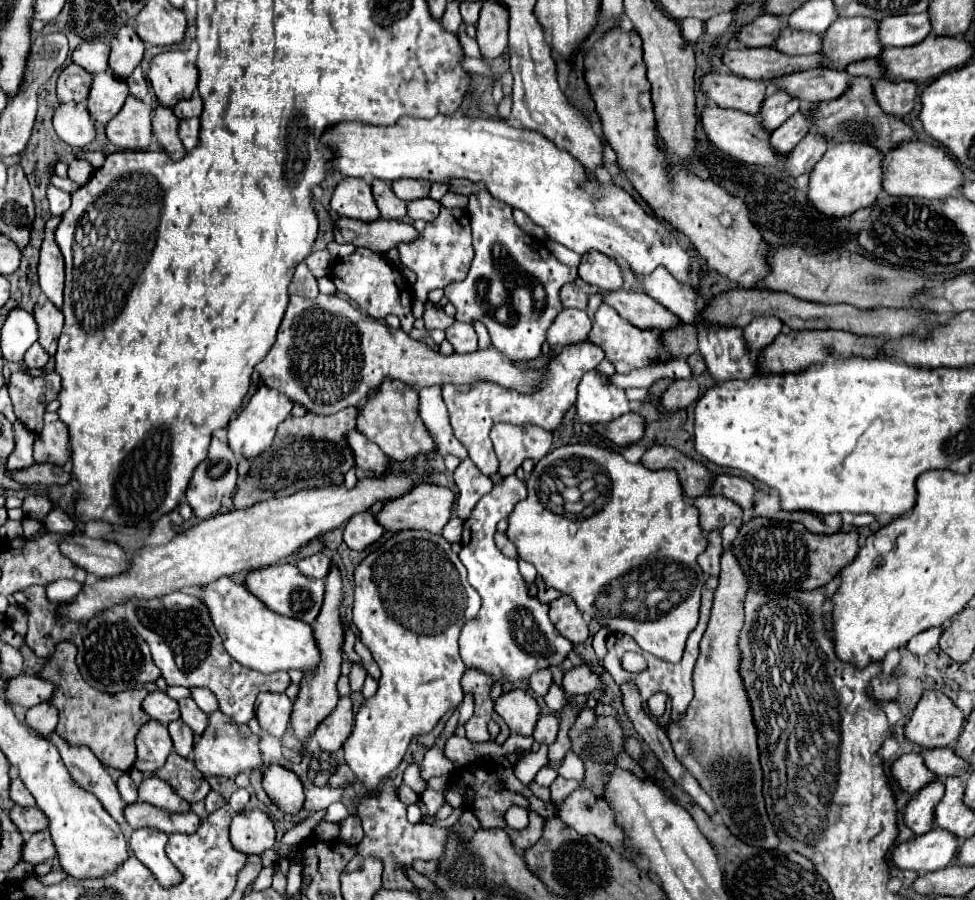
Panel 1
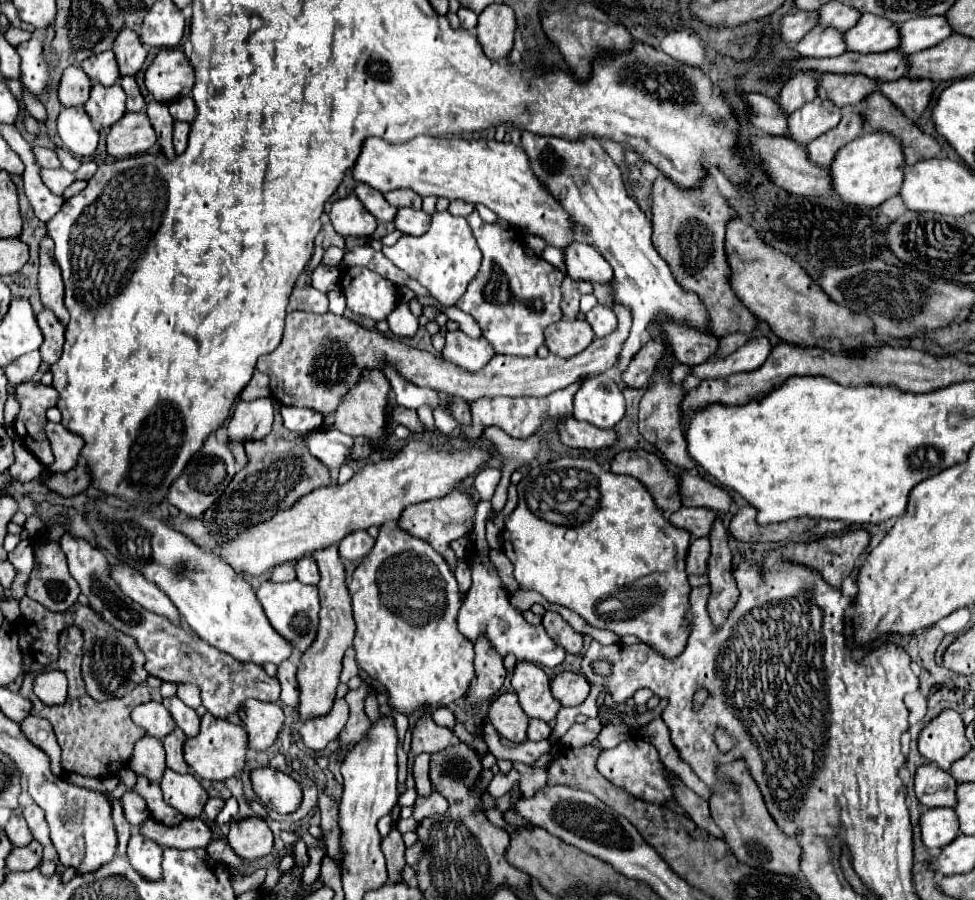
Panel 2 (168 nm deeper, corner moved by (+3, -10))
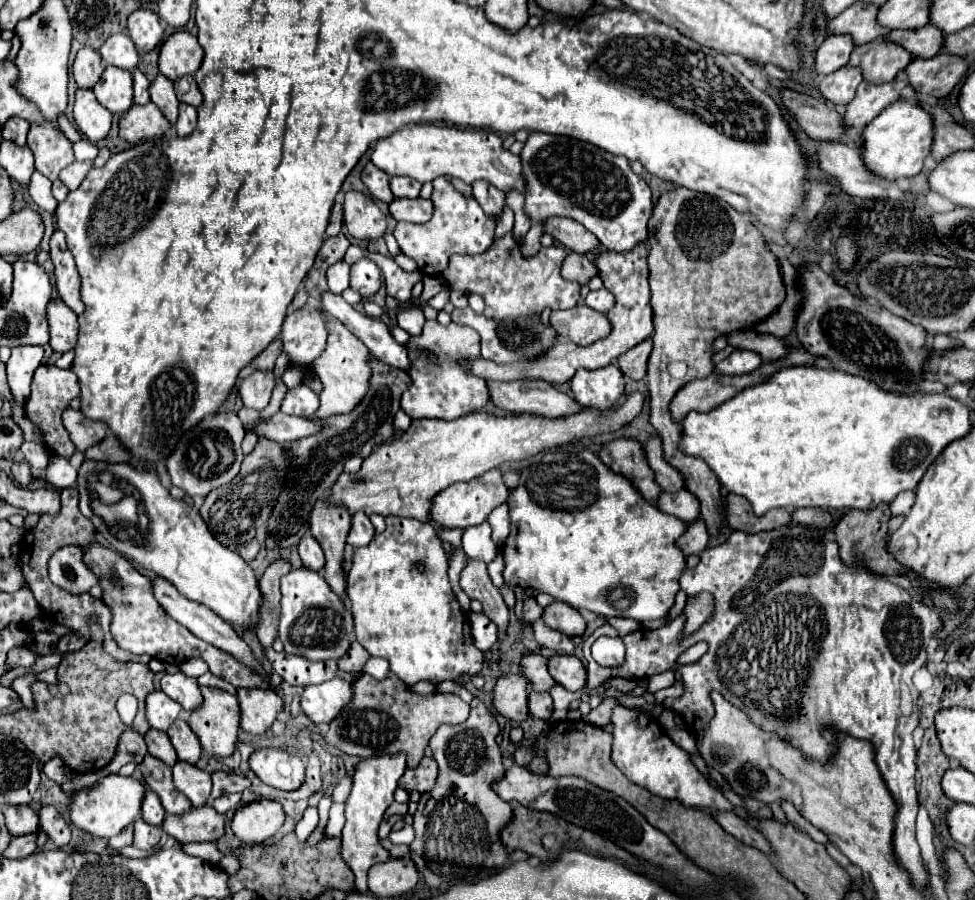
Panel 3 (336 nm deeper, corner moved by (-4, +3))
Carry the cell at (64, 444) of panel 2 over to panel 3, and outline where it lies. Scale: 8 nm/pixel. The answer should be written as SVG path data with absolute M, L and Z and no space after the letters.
M66 409L62 415L62 421L78 451L86 451L88 447L100 443L108 433L106 423L86 419L82 411L76 411L76 409Z

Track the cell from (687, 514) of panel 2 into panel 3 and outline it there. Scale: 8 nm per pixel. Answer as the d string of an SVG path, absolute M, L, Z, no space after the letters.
M680 491L680 493L660 493L656 507L668 515L678 517L680 521L696 521L700 517L700 503L692 493Z

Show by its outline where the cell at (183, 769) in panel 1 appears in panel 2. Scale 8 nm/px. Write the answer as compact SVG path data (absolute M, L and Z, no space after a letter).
M169 768L161 778L161 790L163 790L165 802L177 808L187 818L199 818L209 798L193 774L177 774Z

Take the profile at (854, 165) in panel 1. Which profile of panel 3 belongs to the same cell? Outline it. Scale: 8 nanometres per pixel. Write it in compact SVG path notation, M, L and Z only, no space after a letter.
M898 99L864 127L862 159L866 167L880 177L908 179L922 171L932 151L932 137L934 137L932 115L916 99Z

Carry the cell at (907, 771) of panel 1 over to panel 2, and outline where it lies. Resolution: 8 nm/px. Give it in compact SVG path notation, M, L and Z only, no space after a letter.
M925 764L917 768L915 796L925 808L935 808L935 806L953 808L957 802L955 790L957 790L957 782L951 778L949 772L941 770L939 766Z

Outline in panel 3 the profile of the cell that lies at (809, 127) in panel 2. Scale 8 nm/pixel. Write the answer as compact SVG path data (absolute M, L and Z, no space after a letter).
M840 67L836 69L834 73L822 77L820 81L820 93L822 97L828 101L828 105L834 105L838 109L844 109L854 93L856 93L856 87L862 83L862 71L858 67Z

